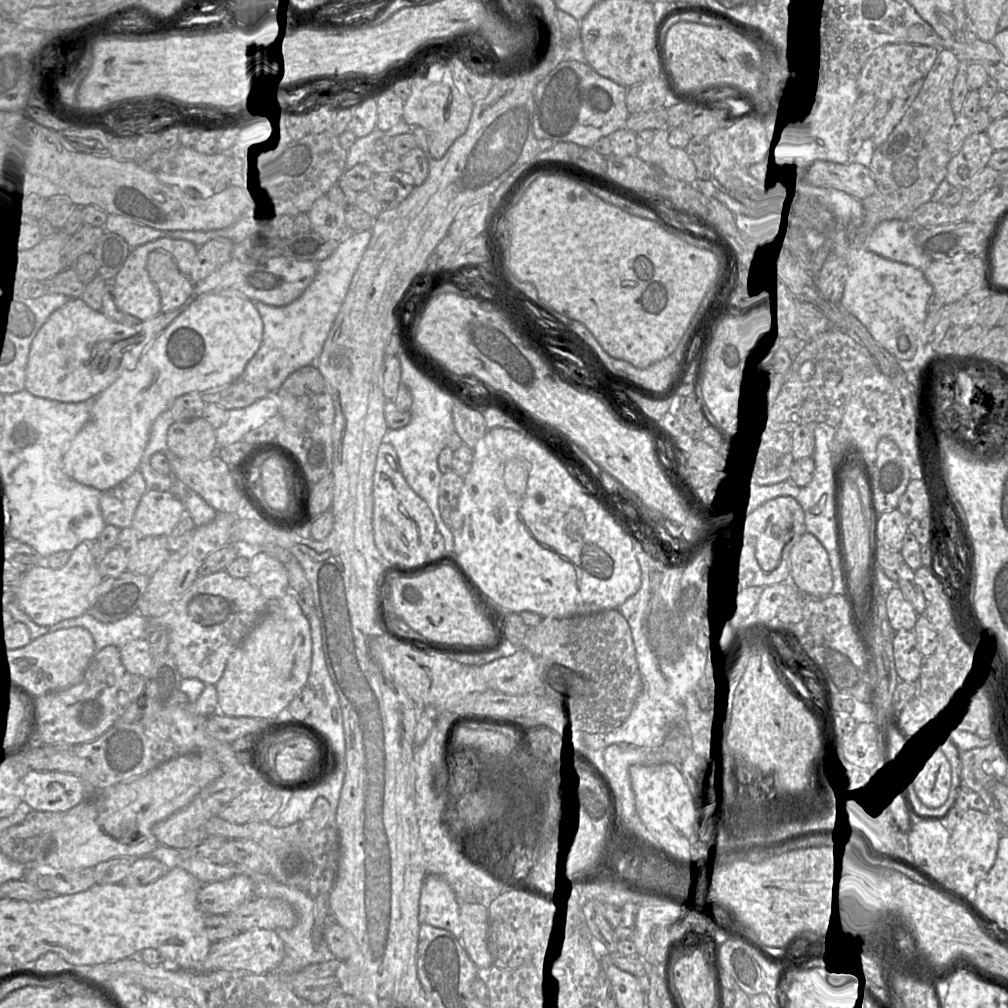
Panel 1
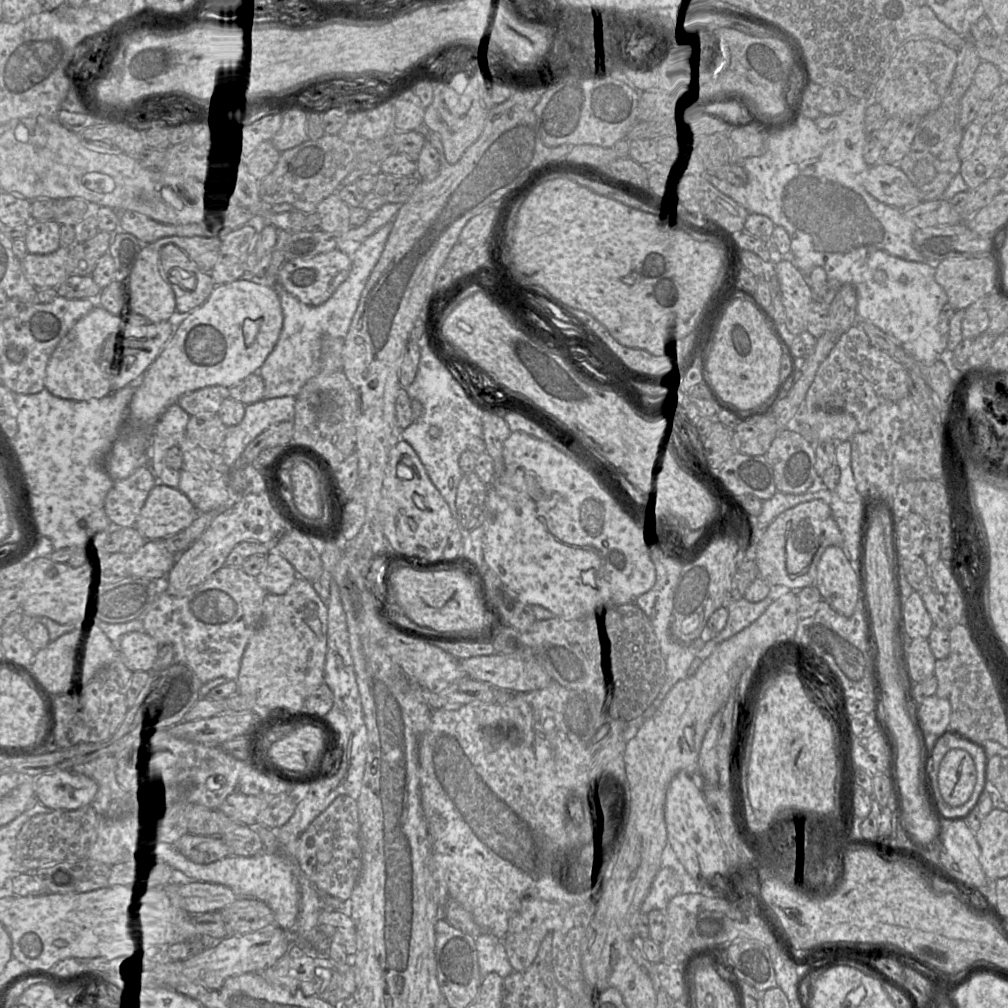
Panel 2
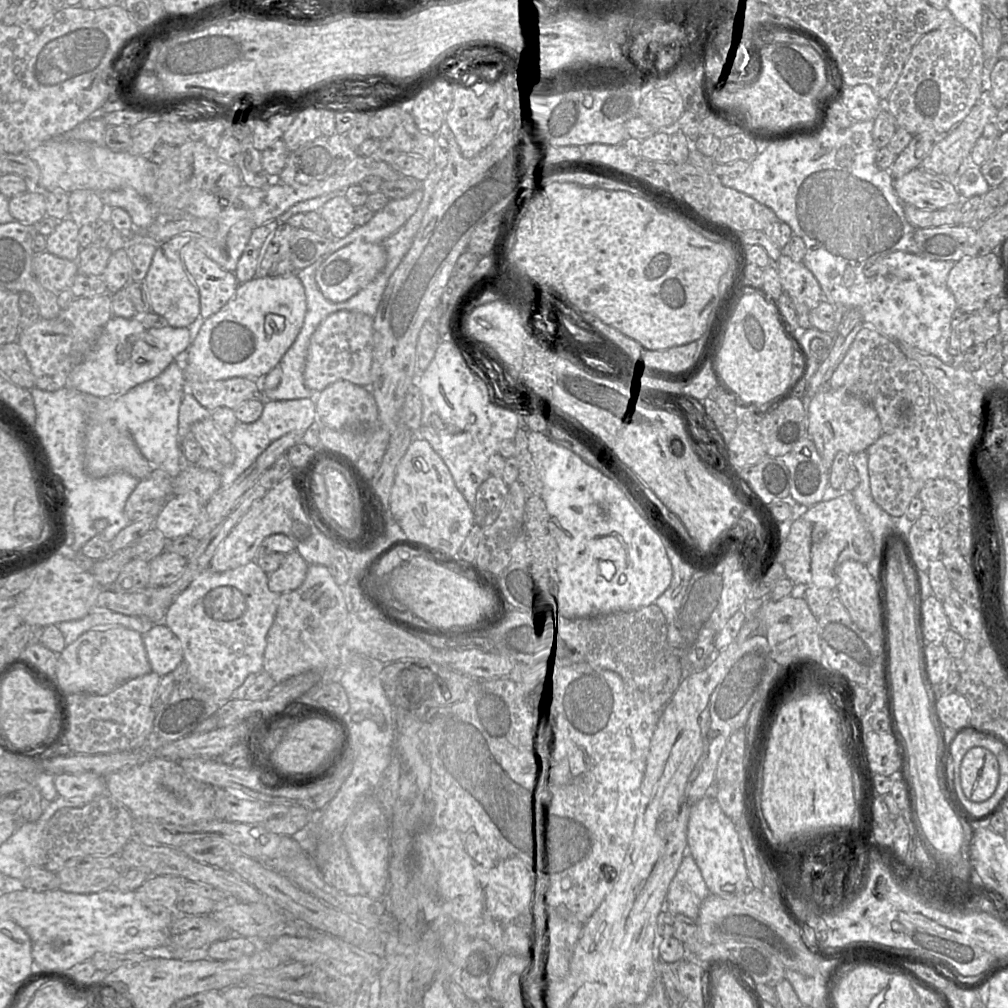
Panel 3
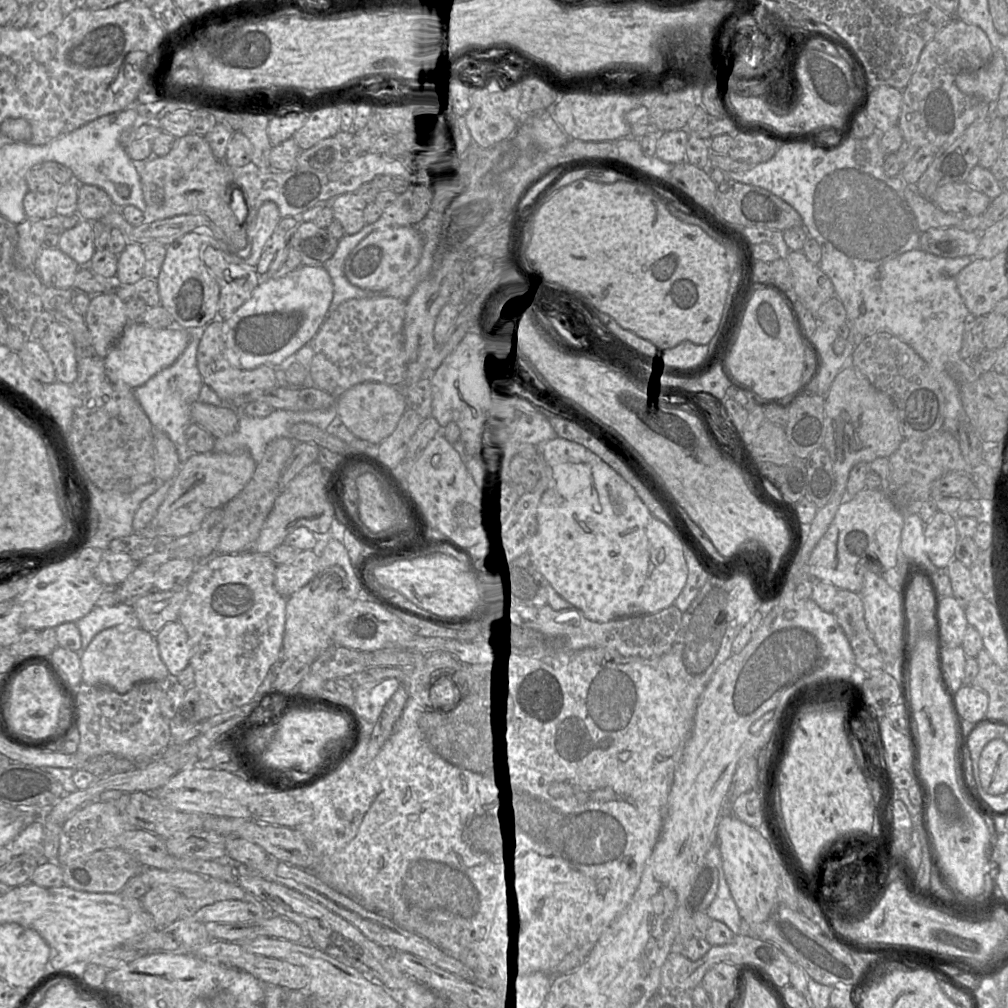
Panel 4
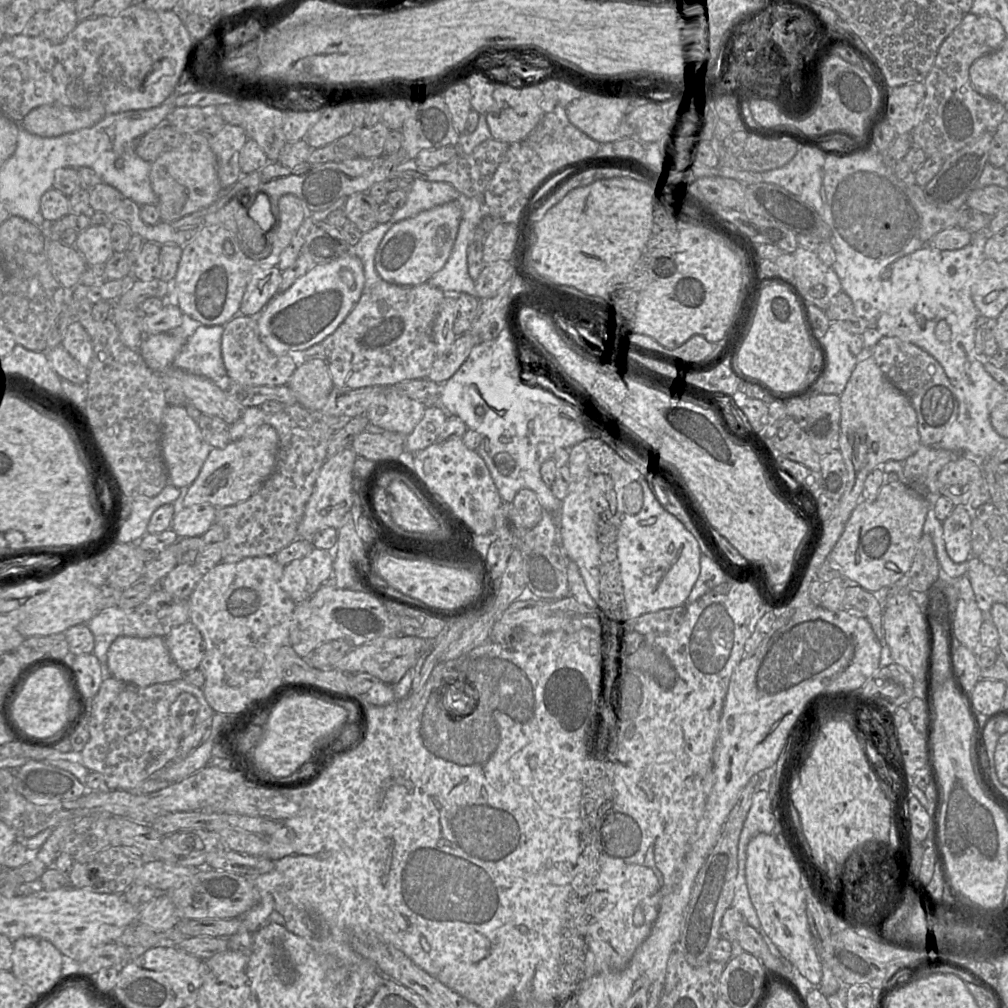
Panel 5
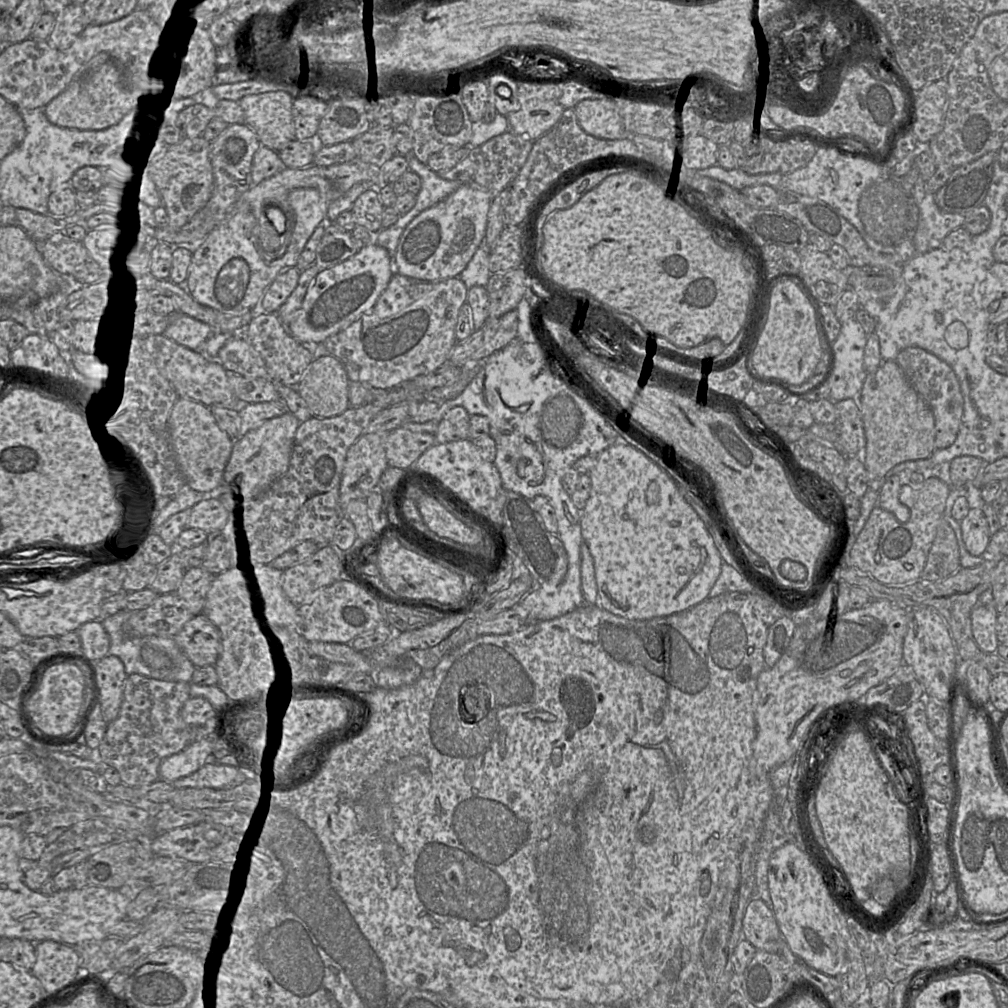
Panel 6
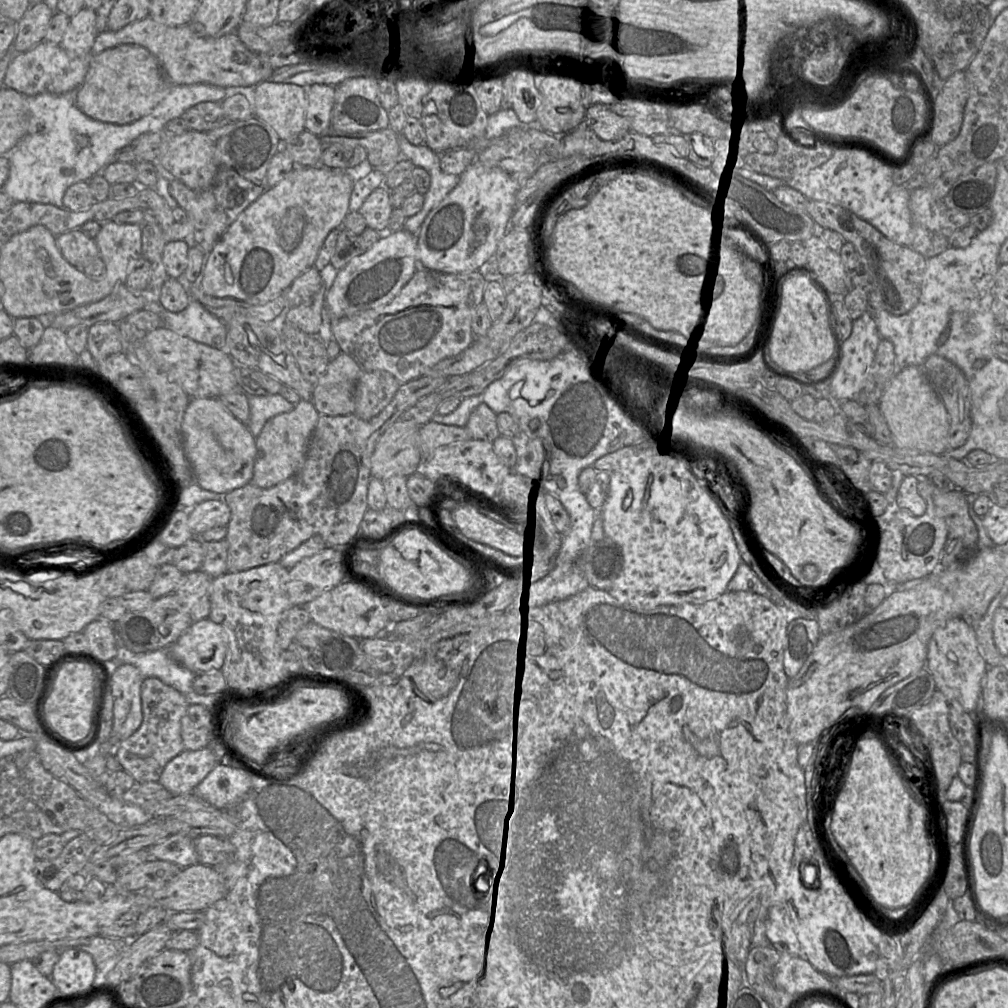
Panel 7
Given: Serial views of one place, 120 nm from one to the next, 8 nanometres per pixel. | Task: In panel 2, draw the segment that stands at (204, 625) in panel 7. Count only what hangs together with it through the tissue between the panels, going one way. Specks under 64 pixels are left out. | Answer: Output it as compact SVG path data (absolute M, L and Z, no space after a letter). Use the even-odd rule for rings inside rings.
M131 632L119 639L119 650L132 672L151 672L159 643L146 632Z

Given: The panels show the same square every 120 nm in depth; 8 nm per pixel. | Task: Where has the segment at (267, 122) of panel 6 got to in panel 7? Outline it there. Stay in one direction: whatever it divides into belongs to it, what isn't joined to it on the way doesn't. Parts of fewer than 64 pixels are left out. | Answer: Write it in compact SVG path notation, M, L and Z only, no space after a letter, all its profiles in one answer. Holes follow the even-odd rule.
M263 81L254 87L254 116L269 124L280 140L287 142L305 130L305 117L308 106L306 89L296 84Z

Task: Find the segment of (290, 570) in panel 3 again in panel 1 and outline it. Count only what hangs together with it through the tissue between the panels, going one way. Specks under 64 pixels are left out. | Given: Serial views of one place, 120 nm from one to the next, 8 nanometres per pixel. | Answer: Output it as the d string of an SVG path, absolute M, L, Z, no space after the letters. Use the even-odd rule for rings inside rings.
M263 552L253 555L249 560L247 580L267 601L281 598L289 592L288 572L280 561Z

